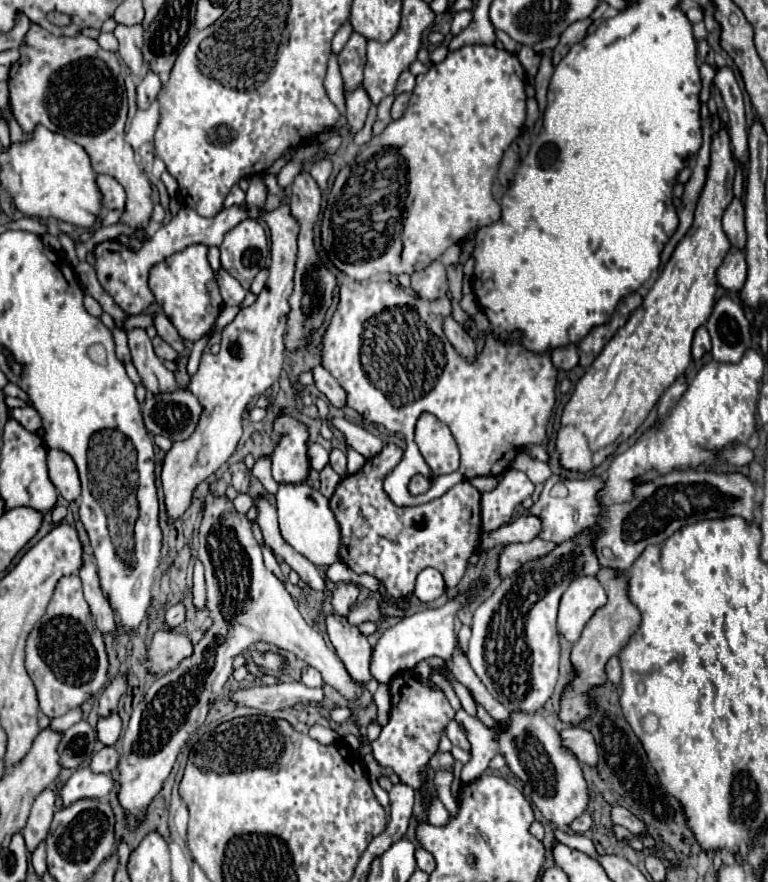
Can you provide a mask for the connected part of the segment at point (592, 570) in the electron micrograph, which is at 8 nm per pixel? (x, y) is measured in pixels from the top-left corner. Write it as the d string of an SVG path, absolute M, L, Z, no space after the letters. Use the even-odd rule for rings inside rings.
M576 535L574 539L560 543L550 555L534 559L522 565L514 575L506 577L500 587L474 611L472 623L472 637L468 649L468 661L486 689L498 699L508 711L536 711L542 709L544 703L550 699L556 679L558 679L558 629L556 629L556 613L558 603L566 587L576 575L596 575L600 563L592 549L590 535Z

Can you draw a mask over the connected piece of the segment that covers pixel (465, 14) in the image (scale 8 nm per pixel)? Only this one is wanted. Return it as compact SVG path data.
M463 10L454 13L454 19L452 19L452 27L450 27L450 33L452 35L458 35L460 31L464 31L468 27L468 23L472 21L472 11Z

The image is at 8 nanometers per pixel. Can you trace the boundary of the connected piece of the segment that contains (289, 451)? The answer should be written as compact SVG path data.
M280 411L274 419L274 433L280 435L272 451L272 475L278 483L302 483L310 471L308 427Z

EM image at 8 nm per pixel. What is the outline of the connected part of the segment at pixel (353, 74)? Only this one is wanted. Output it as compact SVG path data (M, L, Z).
M352 33L346 47L338 55L338 65L344 81L344 95L352 93L362 85L364 63L366 63L366 39L358 33Z

